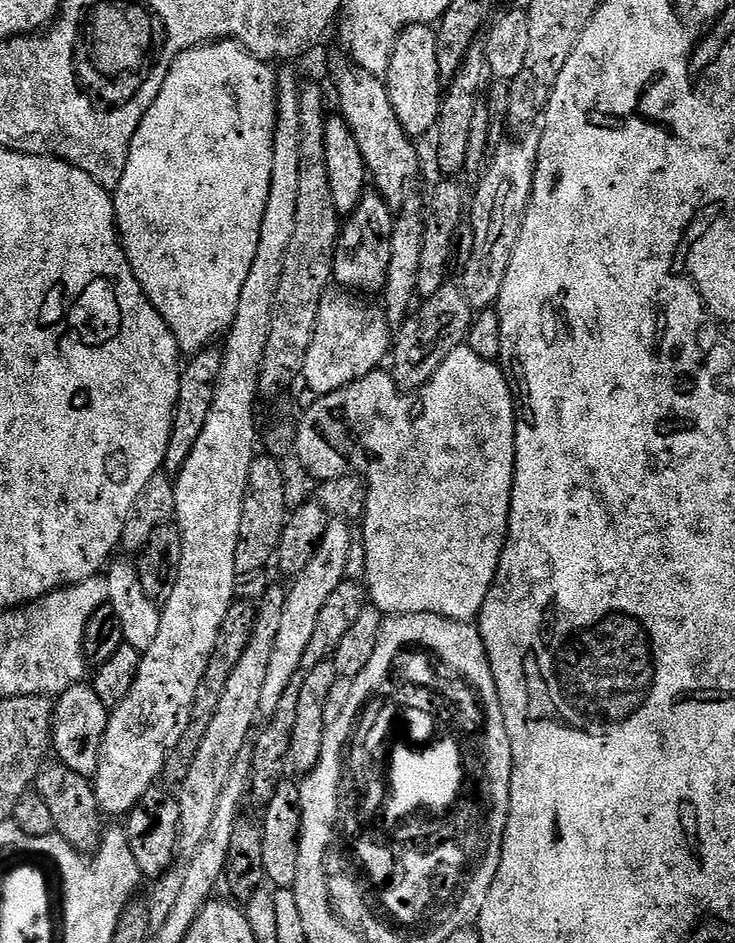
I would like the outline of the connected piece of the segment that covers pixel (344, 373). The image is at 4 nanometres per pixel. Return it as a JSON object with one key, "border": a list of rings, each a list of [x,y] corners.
{"border":[[[348,290],[325,291],[320,303],[317,306],[316,328],[313,330],[312,341],[305,352],[302,378],[308,383],[308,388],[312,394],[323,394],[333,392],[339,388],[345,388],[348,384],[353,384],[356,380],[361,380],[366,374],[377,371],[380,364],[389,359],[390,356],[390,327],[385,313],[379,307],[371,308],[368,304],[363,304],[363,299],[357,298]]]}

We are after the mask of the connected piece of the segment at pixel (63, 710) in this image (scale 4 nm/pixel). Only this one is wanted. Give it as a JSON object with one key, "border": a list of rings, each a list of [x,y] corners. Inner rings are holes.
{"border":[[[88,682],[71,684],[55,697],[52,706],[51,751],[56,751],[55,759],[59,763],[65,764],[70,770],[74,770],[74,774],[85,778],[91,777],[98,766],[98,754],[108,725],[109,709],[104,706],[106,700],[100,697]]]}

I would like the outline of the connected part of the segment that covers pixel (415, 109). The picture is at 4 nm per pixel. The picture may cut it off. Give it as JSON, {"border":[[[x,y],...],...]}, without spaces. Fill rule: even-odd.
{"border":[[[410,24],[400,31],[394,42],[394,50],[390,54],[390,62],[387,72],[382,77],[384,86],[390,96],[390,106],[394,108],[394,114],[398,116],[398,122],[402,124],[402,130],[408,136],[419,138],[433,131],[436,127],[436,119],[440,113],[440,101],[442,99],[442,77],[438,70],[438,52],[436,51],[435,31],[427,24]]]}

